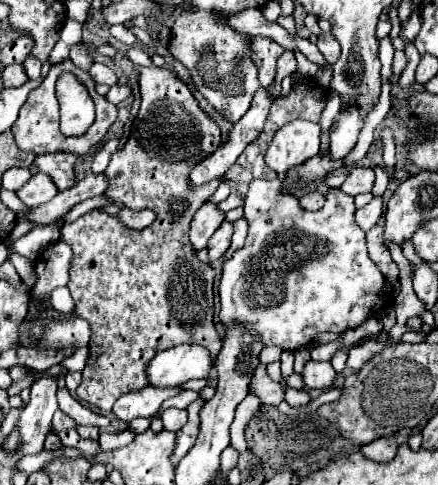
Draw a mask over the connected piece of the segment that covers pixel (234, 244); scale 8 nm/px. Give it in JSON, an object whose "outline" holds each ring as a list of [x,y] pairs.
{"outline":[[[244,217],[238,219],[233,223],[233,228],[234,228],[234,232],[233,232],[231,244],[223,257],[224,261],[231,258],[231,256],[233,256],[233,254],[237,250],[239,250],[239,248],[243,247],[248,231],[247,220]]]}

